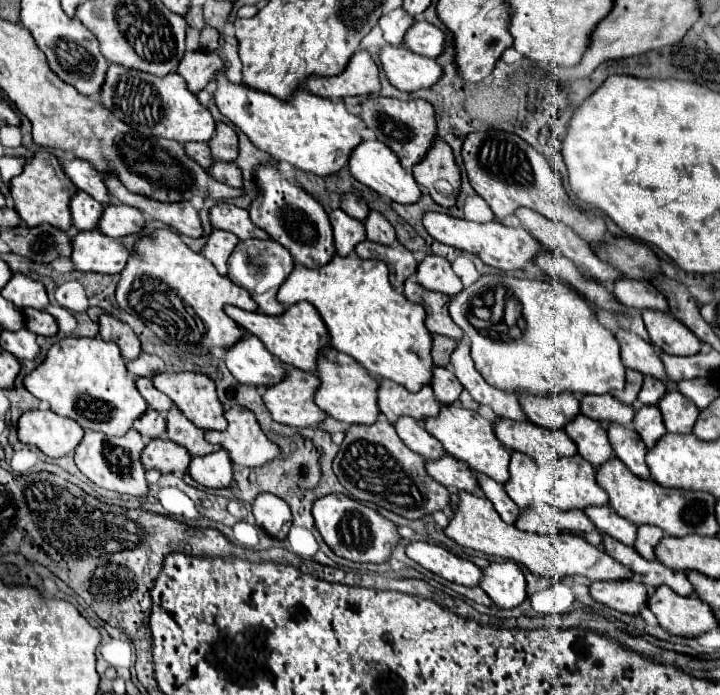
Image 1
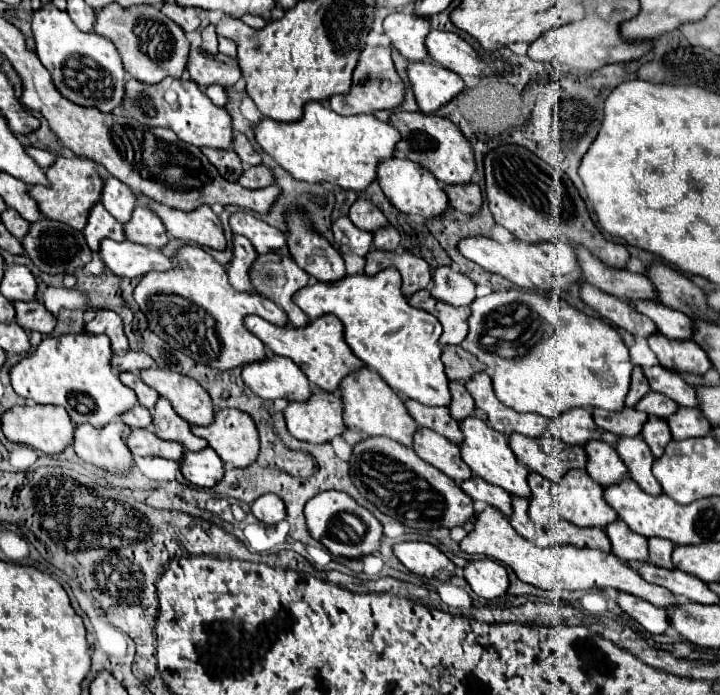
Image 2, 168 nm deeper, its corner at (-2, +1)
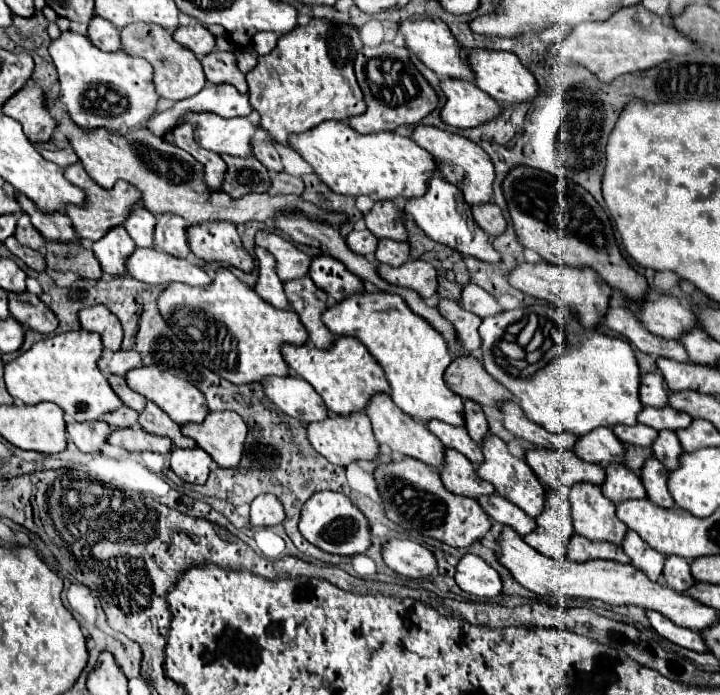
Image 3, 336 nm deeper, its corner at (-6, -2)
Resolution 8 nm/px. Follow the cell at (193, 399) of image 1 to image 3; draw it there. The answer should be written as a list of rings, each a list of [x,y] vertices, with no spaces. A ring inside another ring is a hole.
[[[141,366],[141,368],[135,368],[135,370],[131,370],[131,372],[127,372],[127,376],[125,376],[125,380],[127,380],[127,384],[135,390],[135,392],[139,392],[139,394],[143,394],[147,400],[151,400],[151,402],[157,402],[157,406],[161,408],[161,410],[165,410],[177,424],[187,424],[187,422],[203,422],[205,420],[205,416],[209,414],[209,408],[207,408],[207,400],[205,400],[205,396],[203,396],[203,392],[201,390],[197,390],[193,384],[189,384],[187,380],[181,380],[181,378],[177,378],[177,376],[173,376],[173,374],[169,374],[169,372],[165,372],[165,370],[159,370],[159,368],[155,368],[155,366]]]

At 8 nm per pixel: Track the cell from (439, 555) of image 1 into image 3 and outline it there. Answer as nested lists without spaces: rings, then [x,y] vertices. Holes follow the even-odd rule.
[[[389,540],[383,546],[383,560],[389,568],[409,578],[427,578],[437,572],[435,554],[411,540]]]

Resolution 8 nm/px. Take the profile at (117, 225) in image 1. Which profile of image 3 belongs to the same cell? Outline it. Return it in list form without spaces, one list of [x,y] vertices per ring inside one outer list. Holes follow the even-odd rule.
[[[175,214],[159,216],[155,232],[153,232],[155,248],[177,258],[187,258],[187,254],[191,252],[187,246],[187,234],[185,234],[187,226],[189,224],[181,216],[175,216]]]

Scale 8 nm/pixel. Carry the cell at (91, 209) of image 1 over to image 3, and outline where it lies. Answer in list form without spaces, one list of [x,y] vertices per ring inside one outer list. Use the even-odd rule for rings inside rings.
[[[123,226],[111,228],[101,240],[93,242],[93,252],[101,262],[101,268],[109,274],[123,274],[125,258],[133,250],[135,250],[135,242]]]

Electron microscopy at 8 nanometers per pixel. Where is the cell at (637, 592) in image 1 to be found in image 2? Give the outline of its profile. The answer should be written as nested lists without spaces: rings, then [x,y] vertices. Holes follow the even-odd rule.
[[[619,593],[619,605],[625,613],[629,613],[633,619],[637,619],[649,633],[653,635],[665,635],[667,629],[671,627],[669,621],[669,611],[657,609],[655,605],[627,593]]]

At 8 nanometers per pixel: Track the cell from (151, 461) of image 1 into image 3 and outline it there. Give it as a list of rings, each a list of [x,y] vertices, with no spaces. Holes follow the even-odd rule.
[[[123,428],[115,430],[109,438],[109,444],[121,446],[131,452],[159,452],[169,456],[173,450],[173,442],[163,436],[153,436],[143,428]]]

